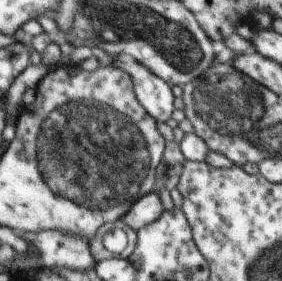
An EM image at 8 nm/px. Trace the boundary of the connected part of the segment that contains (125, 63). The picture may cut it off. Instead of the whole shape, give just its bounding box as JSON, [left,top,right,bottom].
[113,57,175,122]

